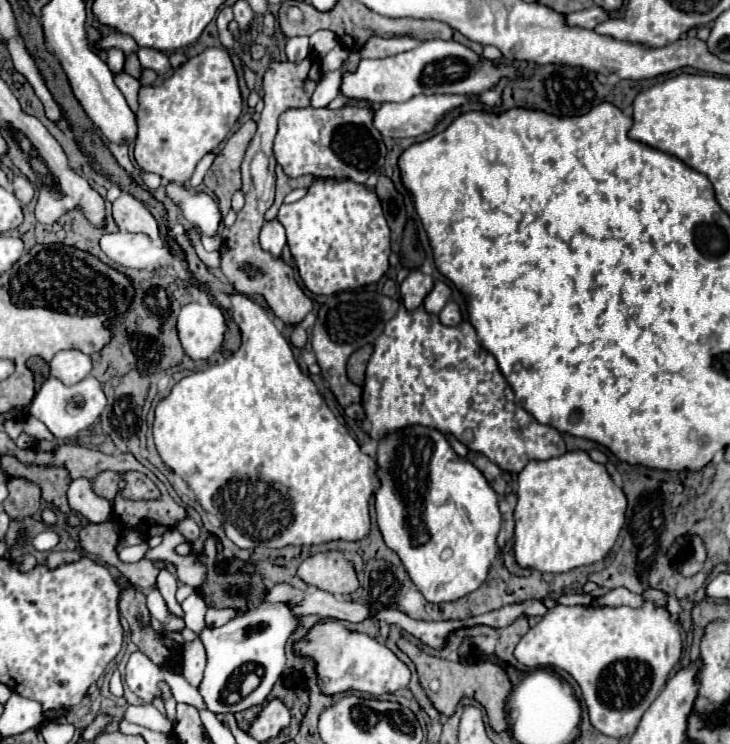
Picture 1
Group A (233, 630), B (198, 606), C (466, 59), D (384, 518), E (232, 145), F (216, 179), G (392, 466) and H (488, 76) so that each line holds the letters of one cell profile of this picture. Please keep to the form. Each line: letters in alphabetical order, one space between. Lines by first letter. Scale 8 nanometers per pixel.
A
B
C H
D G
E F

